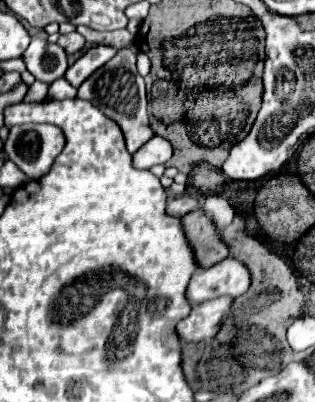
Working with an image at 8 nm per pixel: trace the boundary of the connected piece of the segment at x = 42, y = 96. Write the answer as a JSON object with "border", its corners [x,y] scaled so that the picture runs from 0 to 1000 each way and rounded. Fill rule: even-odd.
{"border":[[[114,199],[114,204],[89,219],[89,234],[83,234],[76,254],[133,254],[133,249],[146,249],[152,214],[159,214],[159,209],[146,209],[146,204],[121,204],[121,199]]]}

